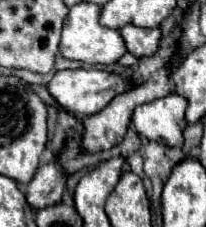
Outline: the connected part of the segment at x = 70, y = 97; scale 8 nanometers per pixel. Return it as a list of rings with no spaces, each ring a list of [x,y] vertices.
[[[75,69],[75,71],[57,71],[47,89],[61,107],[65,107],[67,111],[75,115],[87,117],[87,115],[95,115],[101,109],[105,109],[113,97],[129,91],[131,87],[133,87],[131,79],[117,75],[117,73],[99,71],[99,69]]]

